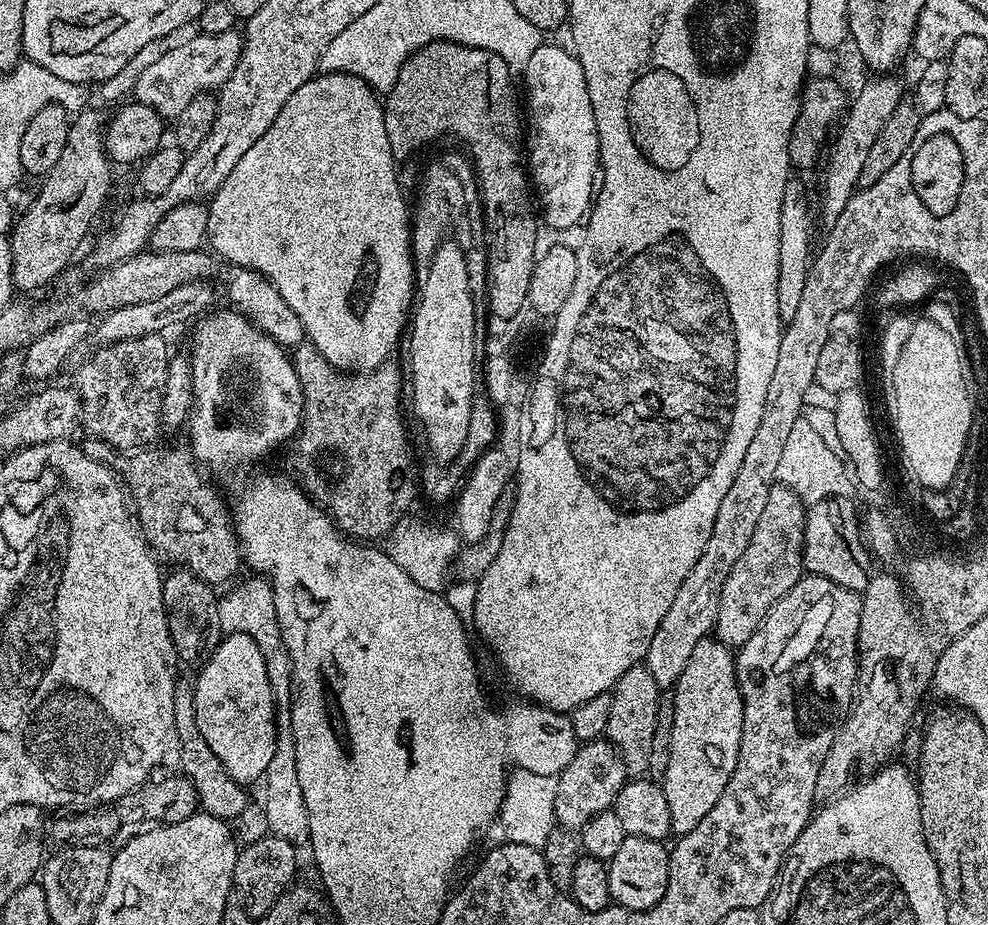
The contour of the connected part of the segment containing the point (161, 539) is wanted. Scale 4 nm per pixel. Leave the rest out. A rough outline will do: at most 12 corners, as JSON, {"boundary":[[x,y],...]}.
{"boundary":[[102,440],[161,561],[213,586],[242,568],[229,505],[187,447]]}

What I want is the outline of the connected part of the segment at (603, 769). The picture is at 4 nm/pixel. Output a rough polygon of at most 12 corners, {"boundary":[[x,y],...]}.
{"boundary":[[581,743],[557,776],[557,825],[583,830],[629,774],[615,744]]}

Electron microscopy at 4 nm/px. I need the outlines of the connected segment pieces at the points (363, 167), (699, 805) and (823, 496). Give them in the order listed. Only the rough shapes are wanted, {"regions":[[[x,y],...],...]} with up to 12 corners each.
{"regions":[[[313,76],[207,205],[324,363],[414,304],[384,106]],[[694,646],[671,697],[662,787],[682,837],[738,762],[744,699],[733,649]],[[801,416],[776,476],[808,504],[852,496],[847,461]]]}

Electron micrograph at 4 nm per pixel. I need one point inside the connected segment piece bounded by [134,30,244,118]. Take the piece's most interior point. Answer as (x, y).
(185, 72)

